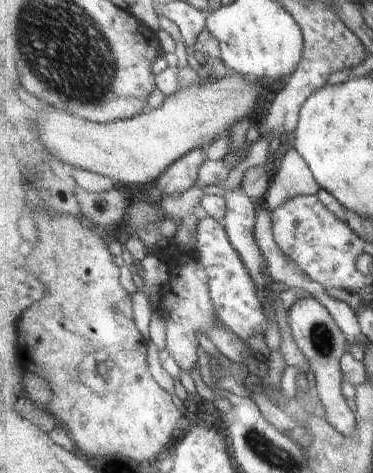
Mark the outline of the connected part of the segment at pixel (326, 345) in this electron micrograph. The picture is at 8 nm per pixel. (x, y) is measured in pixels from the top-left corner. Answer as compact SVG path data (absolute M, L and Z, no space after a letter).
M310 297L298 300L288 312L288 319L293 337L314 370L317 380L317 391L320 400L327 411L327 420L346 437L356 434L356 413L348 406L348 400L342 392L342 383L345 382L343 374L343 359L347 354L348 340L343 329L338 325L330 310L317 298Z

